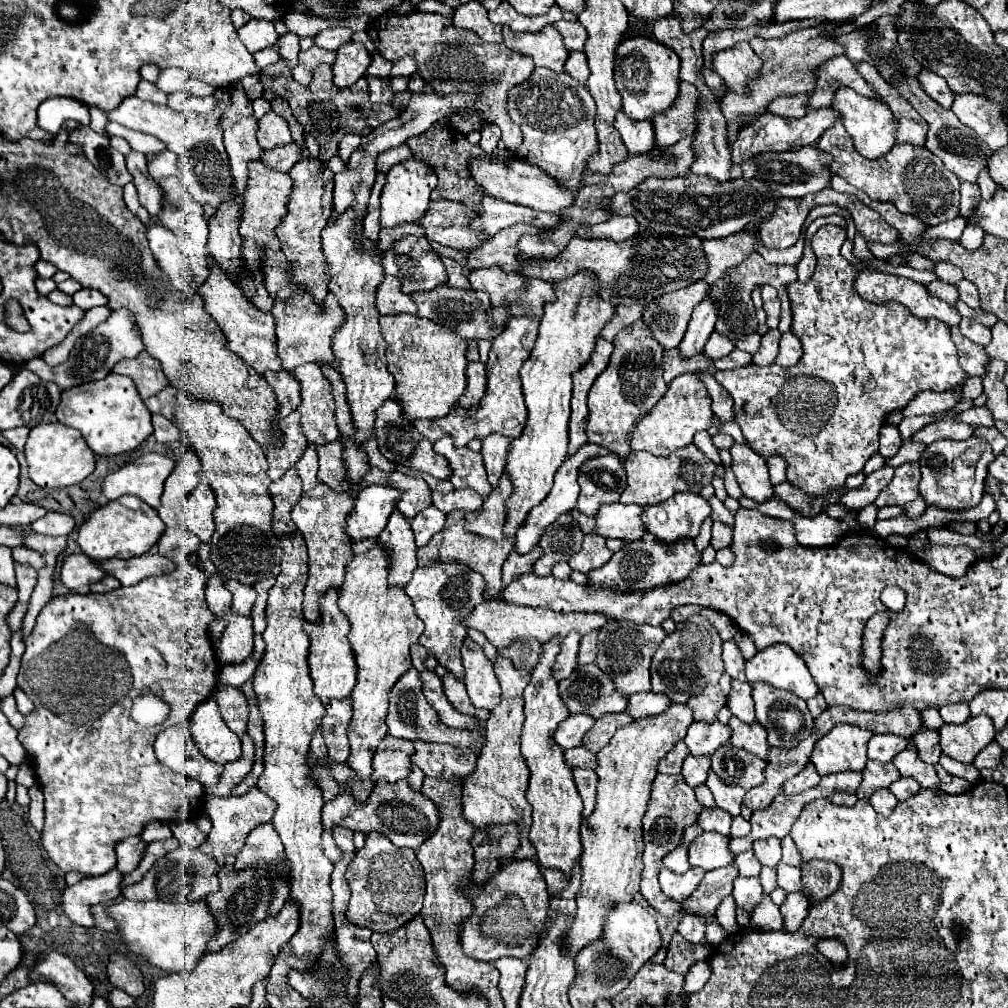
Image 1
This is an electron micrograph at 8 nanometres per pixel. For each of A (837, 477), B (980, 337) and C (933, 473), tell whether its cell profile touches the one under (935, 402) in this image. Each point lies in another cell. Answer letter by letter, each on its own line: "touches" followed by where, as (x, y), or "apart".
A: touches (925, 390)
B: apart
C: apart

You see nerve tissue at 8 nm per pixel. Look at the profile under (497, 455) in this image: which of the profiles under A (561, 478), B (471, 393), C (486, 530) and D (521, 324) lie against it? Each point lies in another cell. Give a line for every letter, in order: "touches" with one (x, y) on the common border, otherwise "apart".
A: apart
B: apart
C: touches (498, 481)
D: touches (497, 433)

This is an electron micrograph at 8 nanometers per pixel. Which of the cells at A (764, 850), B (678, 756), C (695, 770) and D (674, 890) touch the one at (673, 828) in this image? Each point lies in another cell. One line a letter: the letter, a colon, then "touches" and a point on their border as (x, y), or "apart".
A: apart
B: touches (668, 774)
C: touches (686, 783)
D: touches (663, 892)

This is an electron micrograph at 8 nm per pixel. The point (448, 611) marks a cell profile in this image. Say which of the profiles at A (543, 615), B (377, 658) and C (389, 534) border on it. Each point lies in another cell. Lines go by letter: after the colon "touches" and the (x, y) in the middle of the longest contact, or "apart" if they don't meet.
A: touches (469, 614)
B: touches (415, 613)
C: touches (411, 577)

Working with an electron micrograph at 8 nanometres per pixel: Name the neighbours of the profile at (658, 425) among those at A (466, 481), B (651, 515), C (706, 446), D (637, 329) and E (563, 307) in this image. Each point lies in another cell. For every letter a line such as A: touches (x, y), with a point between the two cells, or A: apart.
A: apart
B: apart
C: touches (696, 433)
D: touches (644, 417)
E: apart

